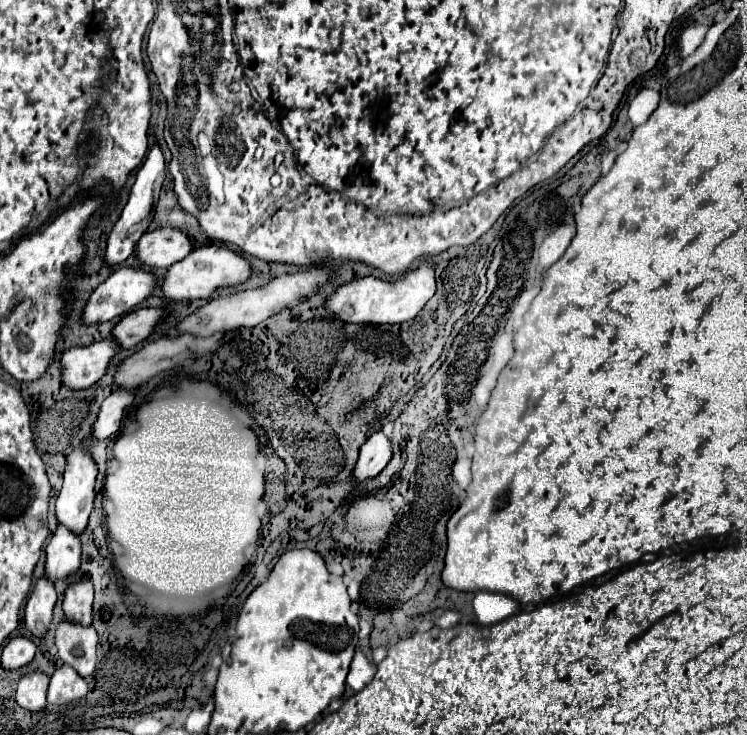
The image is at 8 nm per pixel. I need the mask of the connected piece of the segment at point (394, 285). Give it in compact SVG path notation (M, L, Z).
M422 262L418 268L406 272L404 276L396 280L380 280L374 276L354 280L346 286L340 286L330 300L326 302L328 312L336 314L344 322L352 324L396 324L406 322L414 318L424 304L434 296L436 292L436 278L434 278L436 266L430 262Z

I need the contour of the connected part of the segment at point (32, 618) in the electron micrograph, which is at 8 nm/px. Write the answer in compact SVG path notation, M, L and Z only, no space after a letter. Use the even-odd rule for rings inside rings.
M46 576L38 578L28 602L26 602L26 628L34 634L34 636L42 636L52 620L52 608L56 604L56 590L54 590L54 582L48 580Z

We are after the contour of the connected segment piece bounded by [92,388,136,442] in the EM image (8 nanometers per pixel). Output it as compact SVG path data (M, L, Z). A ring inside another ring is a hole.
M118 388L102 402L102 410L94 422L94 434L92 434L96 442L108 436L114 436L120 430L124 410L134 402L134 396L136 396L136 390Z

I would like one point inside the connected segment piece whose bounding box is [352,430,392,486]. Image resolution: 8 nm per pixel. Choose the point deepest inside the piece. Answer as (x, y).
(376, 453)

